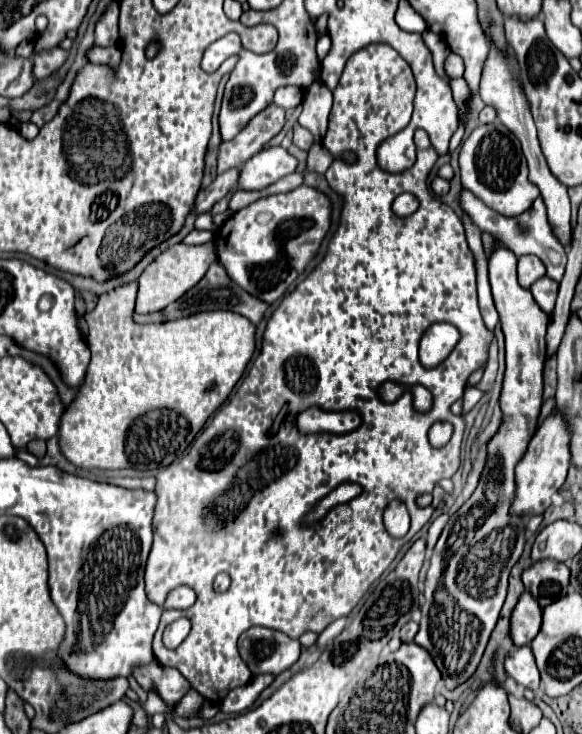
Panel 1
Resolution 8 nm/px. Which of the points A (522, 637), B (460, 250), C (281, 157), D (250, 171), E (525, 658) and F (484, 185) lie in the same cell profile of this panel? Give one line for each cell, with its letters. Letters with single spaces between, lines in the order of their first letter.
A
B
C D
E
F

